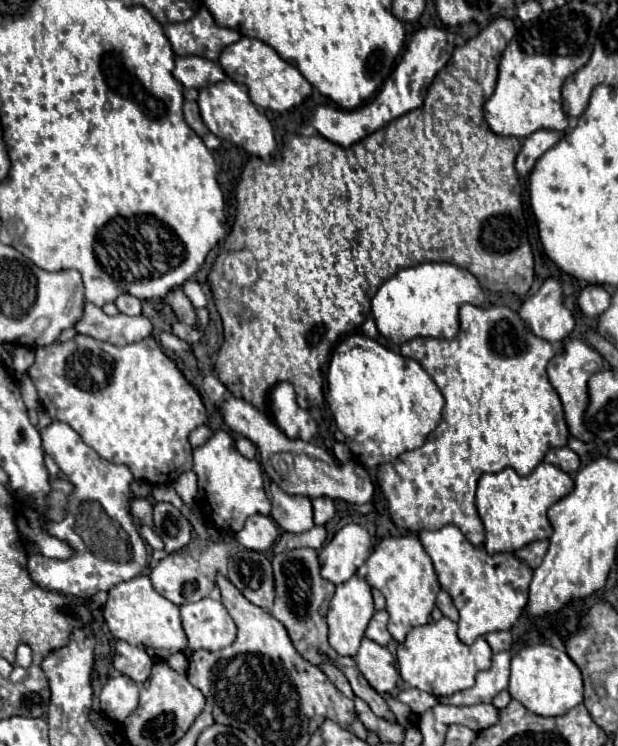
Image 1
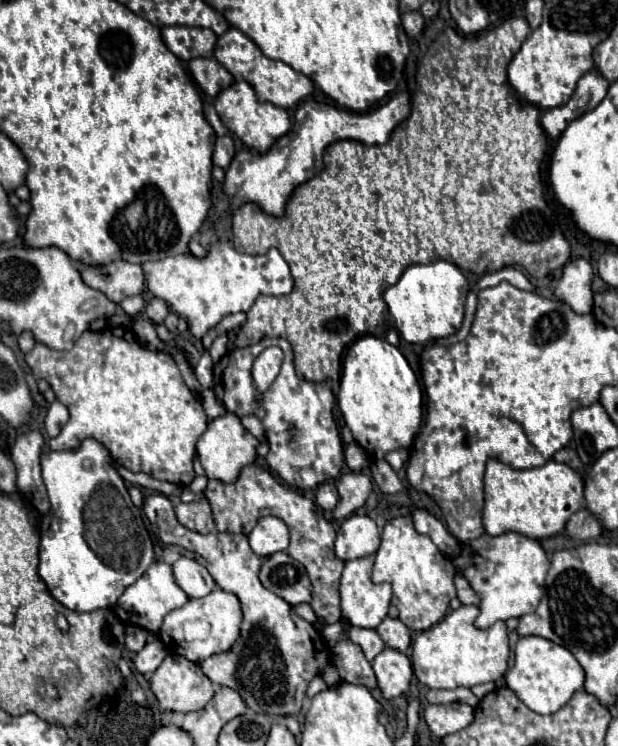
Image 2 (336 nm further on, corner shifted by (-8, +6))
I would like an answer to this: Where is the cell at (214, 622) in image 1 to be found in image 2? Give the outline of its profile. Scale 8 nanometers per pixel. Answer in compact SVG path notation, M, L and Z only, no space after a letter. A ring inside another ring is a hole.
M215 588L211 594L197 600L189 600L183 608L169 612L169 616L165 616L163 620L159 636L171 654L179 652L191 662L203 662L213 654L227 652L239 638L239 626L241 626L241 604L237 596L221 588Z

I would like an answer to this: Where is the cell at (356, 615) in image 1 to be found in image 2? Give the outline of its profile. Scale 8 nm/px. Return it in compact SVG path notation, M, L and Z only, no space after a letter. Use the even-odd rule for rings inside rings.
M355 558L345 562L345 570L341 576L341 614L359 628L377 628L385 618L391 602L391 584L373 584L371 582L371 558Z

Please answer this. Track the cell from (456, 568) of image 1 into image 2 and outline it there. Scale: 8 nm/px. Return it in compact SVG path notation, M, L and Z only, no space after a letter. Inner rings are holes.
M507 532L497 538L495 548L489 546L489 542L483 548L483 536L481 536L475 540L475 546L465 544L461 554L453 558L453 566L457 568L457 572L461 572L471 582L473 590L481 598L479 604L481 614L475 620L477 628L489 628L497 620L509 620L513 616L519 618L523 614L531 614L537 608L545 590L549 560L537 540L531 540L515 532ZM489 550L493 550L495 556L491 556Z

